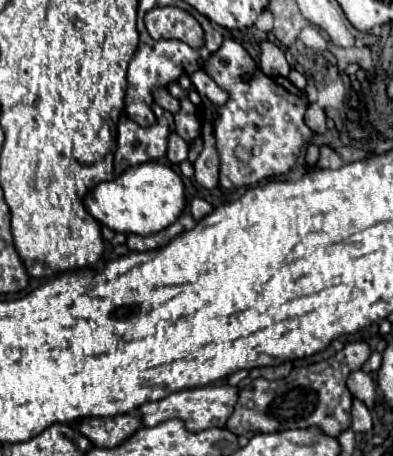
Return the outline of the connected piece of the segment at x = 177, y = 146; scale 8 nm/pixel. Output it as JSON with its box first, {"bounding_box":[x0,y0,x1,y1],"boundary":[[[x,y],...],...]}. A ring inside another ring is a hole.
{"bounding_box":[167,133,187,165],"boundary":[[[171,133],[168,137],[167,159],[175,165],[187,159],[187,143],[177,133]]]}

